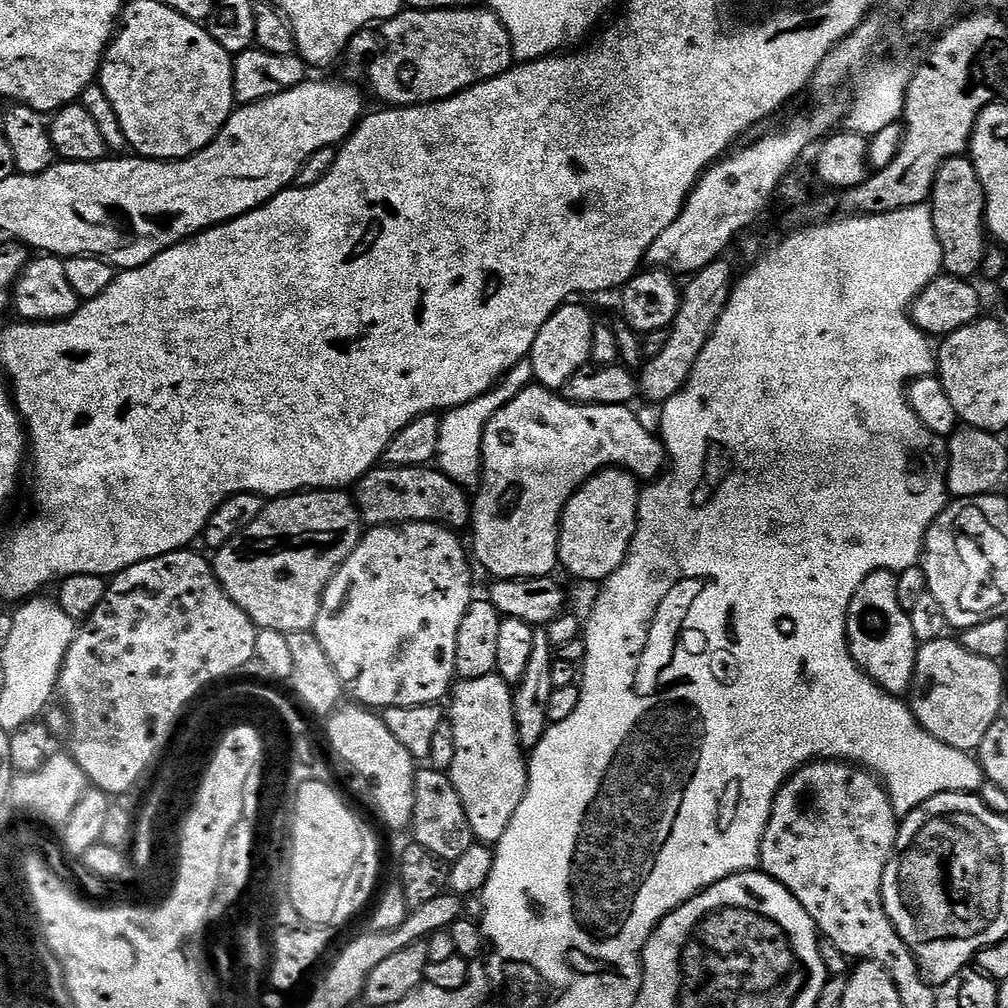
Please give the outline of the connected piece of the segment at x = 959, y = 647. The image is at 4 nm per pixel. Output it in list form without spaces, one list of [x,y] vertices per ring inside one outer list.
[[[959,639],[928,640],[919,645],[914,666],[914,678],[910,689],[910,707],[916,715],[916,721],[938,742],[946,746],[954,746],[954,750],[962,750],[969,754],[975,753],[980,747],[986,730],[1001,715],[1000,707],[1006,699],[1004,692],[1004,676],[1000,673],[1001,665],[990,658],[982,658],[978,654],[970,654]]]

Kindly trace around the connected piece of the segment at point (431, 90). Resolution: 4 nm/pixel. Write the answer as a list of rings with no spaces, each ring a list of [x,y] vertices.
[[[484,6],[474,8],[425,8],[423,10],[402,10],[394,18],[383,21],[379,26],[363,28],[358,35],[348,44],[346,61],[358,76],[365,76],[372,83],[372,92],[383,103],[388,106],[407,106],[409,104],[433,104],[439,100],[445,100],[451,96],[457,96],[462,90],[466,90],[475,84],[481,84],[495,76],[500,76],[513,67],[514,57],[512,54],[512,43],[506,26],[496,17],[496,13]]]

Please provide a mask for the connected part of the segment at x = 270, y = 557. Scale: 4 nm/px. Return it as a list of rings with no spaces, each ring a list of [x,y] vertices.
[[[305,490],[291,496],[277,496],[264,505],[262,514],[226,546],[215,549],[214,567],[220,585],[228,597],[254,621],[257,629],[282,633],[313,631],[322,602],[322,594],[332,575],[350,558],[362,535],[360,512],[356,501],[344,490]]]

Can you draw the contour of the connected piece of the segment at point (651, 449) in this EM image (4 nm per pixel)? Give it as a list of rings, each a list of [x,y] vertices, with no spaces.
[[[529,386],[490,418],[482,442],[484,472],[472,500],[470,548],[492,578],[532,580],[535,576],[552,576],[557,571],[563,510],[573,494],[597,472],[619,466],[641,481],[652,482],[665,471],[666,453],[659,435],[648,432],[632,410],[628,406],[571,404],[553,389]]]

